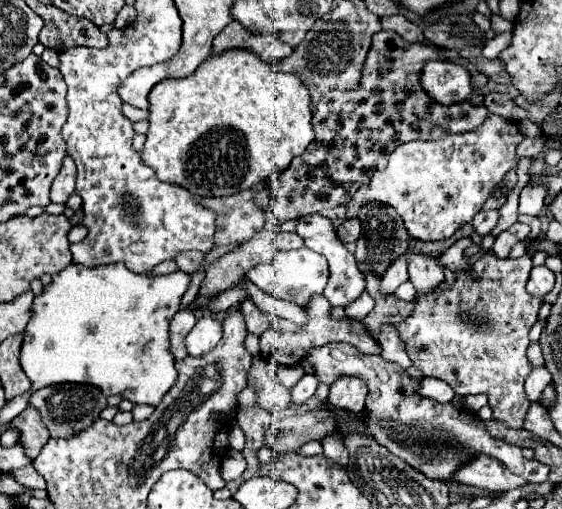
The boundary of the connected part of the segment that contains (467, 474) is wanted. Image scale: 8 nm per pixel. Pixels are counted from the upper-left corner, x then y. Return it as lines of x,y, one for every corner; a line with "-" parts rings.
489,455
471,457
463,467
459,467
459,471
455,471
453,479
457,483
473,485
489,493
509,491
509,489
525,485
525,479
515,477
511,471
507,471
507,467
503,467
503,463
499,463
497,459

